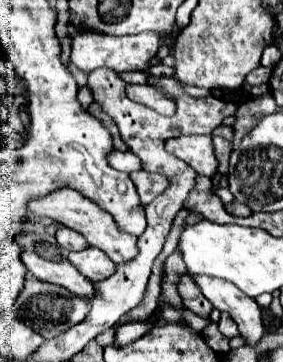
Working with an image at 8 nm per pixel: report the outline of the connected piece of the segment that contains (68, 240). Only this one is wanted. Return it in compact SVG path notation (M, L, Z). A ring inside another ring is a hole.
M61 227L57 231L57 241L65 251L83 251L89 247L89 243L83 241L83 235L79 235L77 231L67 229L67 227Z

